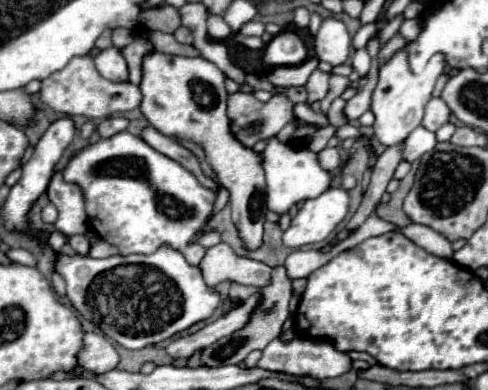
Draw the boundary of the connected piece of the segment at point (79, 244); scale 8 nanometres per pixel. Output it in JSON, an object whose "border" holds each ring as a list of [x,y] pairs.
{"border":[[[81,234],[81,236],[71,236],[71,238],[69,238],[69,246],[71,246],[77,254],[81,254],[81,256],[89,254],[89,248],[91,248],[87,236],[83,236],[83,234]]]}

